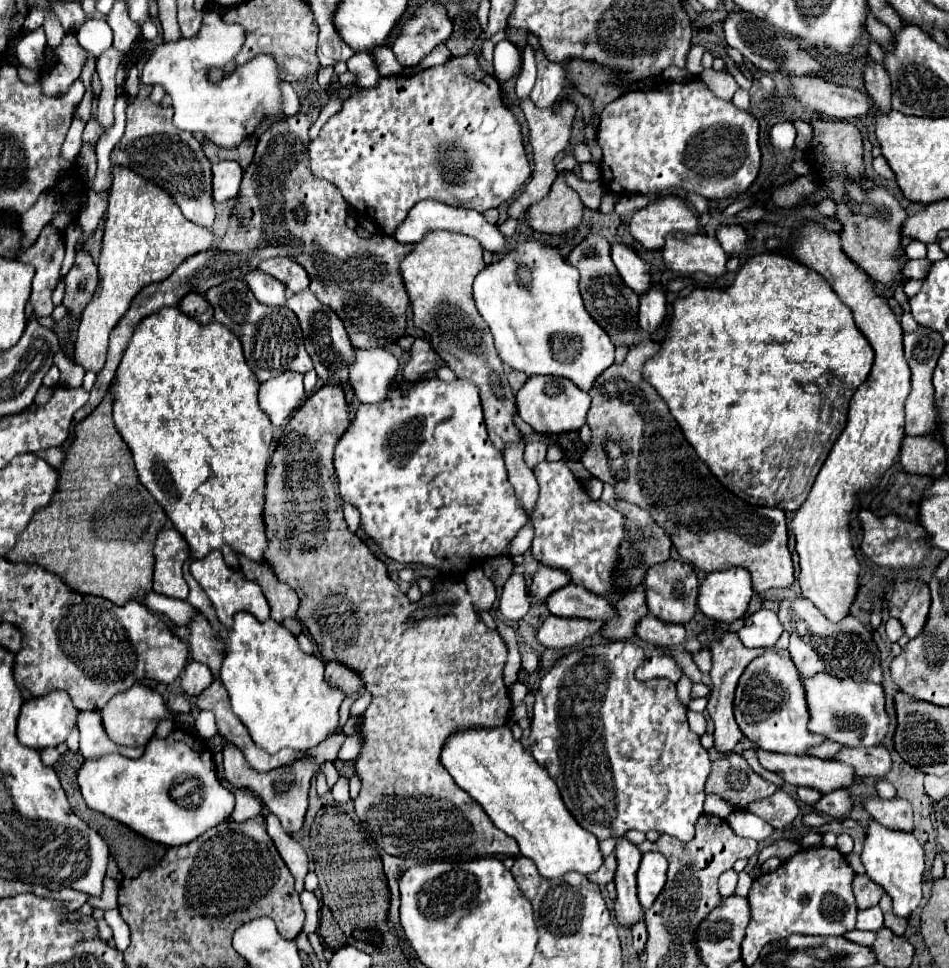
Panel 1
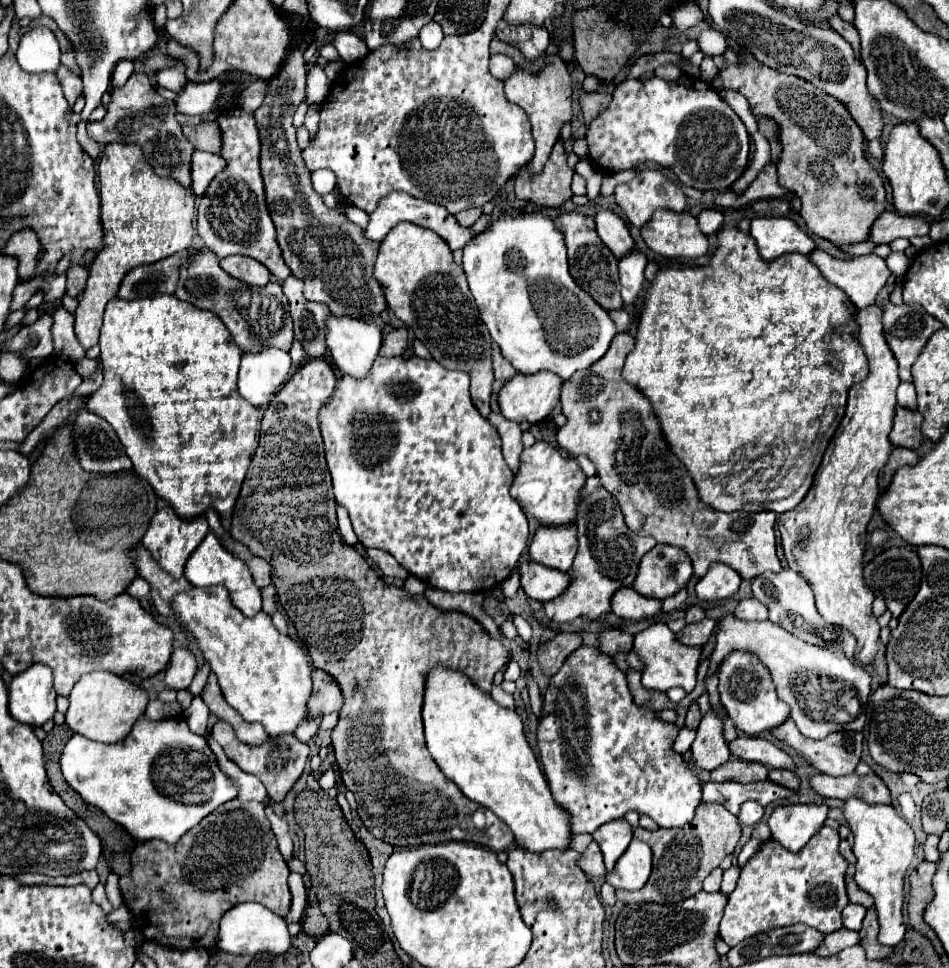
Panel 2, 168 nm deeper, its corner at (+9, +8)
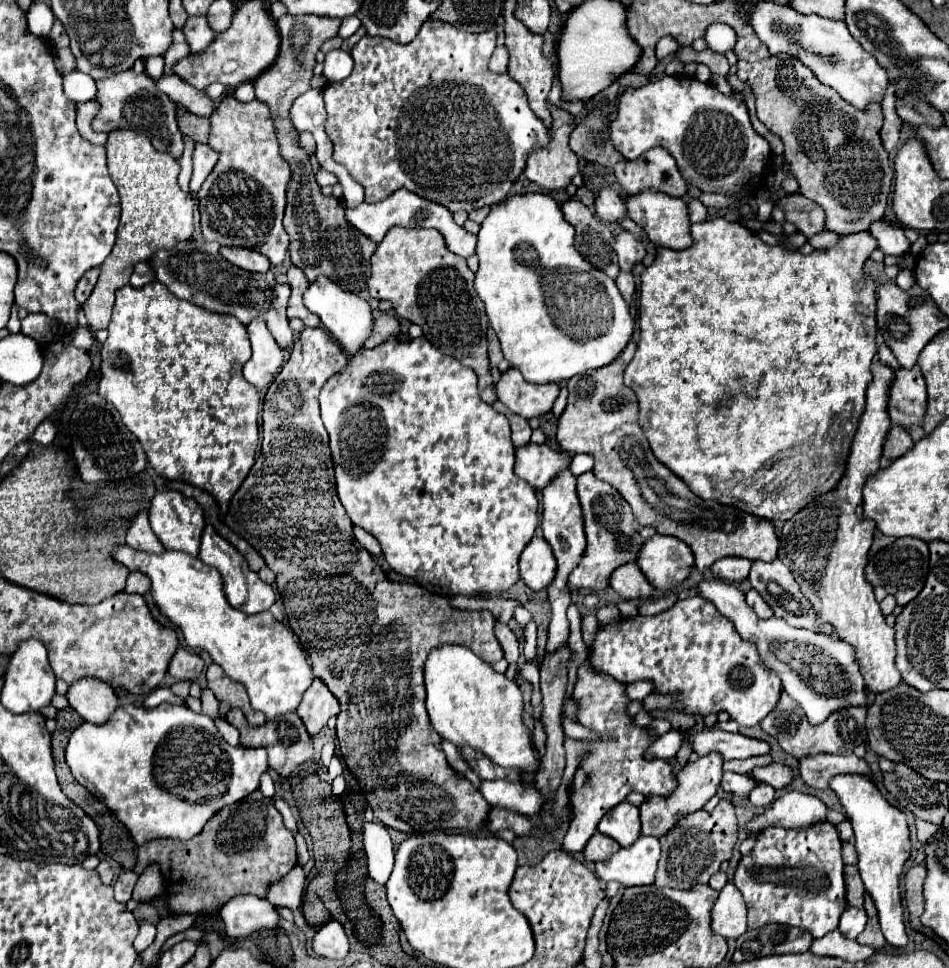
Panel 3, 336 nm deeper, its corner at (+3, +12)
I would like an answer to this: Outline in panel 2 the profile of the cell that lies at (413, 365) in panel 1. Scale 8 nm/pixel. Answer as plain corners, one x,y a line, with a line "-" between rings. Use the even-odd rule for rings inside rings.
399,327
393,329
385,339
383,339
383,347
379,351
379,355
383,357
399,357
407,351
409,347
409,337
407,337
407,329

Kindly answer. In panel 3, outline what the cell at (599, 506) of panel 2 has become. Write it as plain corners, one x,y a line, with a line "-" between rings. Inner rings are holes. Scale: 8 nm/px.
593,471
581,473
577,477
577,495
583,507
583,521
585,521
585,535
587,535
587,547
579,561
579,565
569,575
569,587
571,589
593,589
601,591
609,585
609,575
625,563
633,563
637,559
637,553
641,549
641,543
645,543
651,535
655,535
655,527
639,525
633,519
629,503
615,491
609,483
599,481

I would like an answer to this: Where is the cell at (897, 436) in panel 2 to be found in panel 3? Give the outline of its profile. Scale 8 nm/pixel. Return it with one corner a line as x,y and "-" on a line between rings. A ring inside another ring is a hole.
919,365
911,369
899,367
889,387
887,411
893,425
909,427
921,423
927,411
927,389

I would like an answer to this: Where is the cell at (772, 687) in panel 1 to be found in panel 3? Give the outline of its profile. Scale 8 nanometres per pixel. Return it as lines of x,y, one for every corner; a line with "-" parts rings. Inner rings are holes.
691,597
691,599
679,599
671,609
645,617
637,615
633,619
619,619
617,623
599,627
591,653
589,663
595,671
601,671
605,675
611,675
619,683
635,683
635,681
651,681
653,693
659,695
677,695
675,709
685,715
711,715
727,711
731,719
735,719
743,727
759,725
769,711
777,705
777,699
781,695
781,679
777,679
777,673
767,669
761,661
757,647
751,641
741,639
741,635
735,631
735,625
713,607
703,597

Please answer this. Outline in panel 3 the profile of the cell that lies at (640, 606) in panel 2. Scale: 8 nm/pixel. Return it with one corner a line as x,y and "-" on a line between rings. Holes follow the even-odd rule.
627,563
621,565
613,571
609,585
623,597
623,599
649,599
651,597
651,583
647,581
647,577
641,573
641,569
635,563

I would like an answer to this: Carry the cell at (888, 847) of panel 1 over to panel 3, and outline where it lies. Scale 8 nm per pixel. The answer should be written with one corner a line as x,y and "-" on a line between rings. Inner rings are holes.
835,775
829,781
829,787
839,797
851,825
855,831
855,847
859,853
857,869
865,883
865,891
873,897
875,907
879,911
881,931
887,939
887,943
903,947
907,943
905,923
903,923
903,907
901,907
901,895
899,895
899,877
903,871
905,861
911,853
909,843
909,827
905,815
889,805
879,789
869,781
867,775

